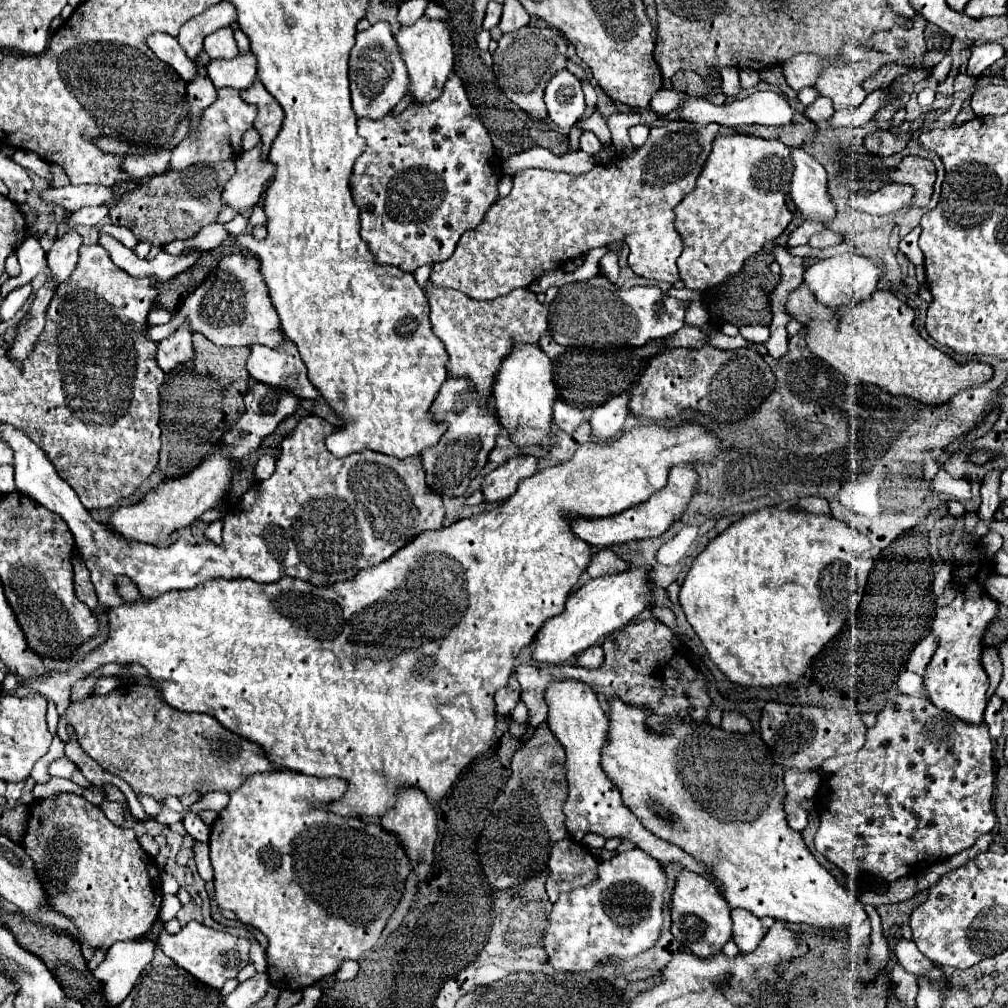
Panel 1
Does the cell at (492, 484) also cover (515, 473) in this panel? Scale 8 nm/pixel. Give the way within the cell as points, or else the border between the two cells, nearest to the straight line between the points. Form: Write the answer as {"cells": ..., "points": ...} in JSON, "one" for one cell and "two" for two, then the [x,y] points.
{"cells":"one","points":[[507,486]]}

